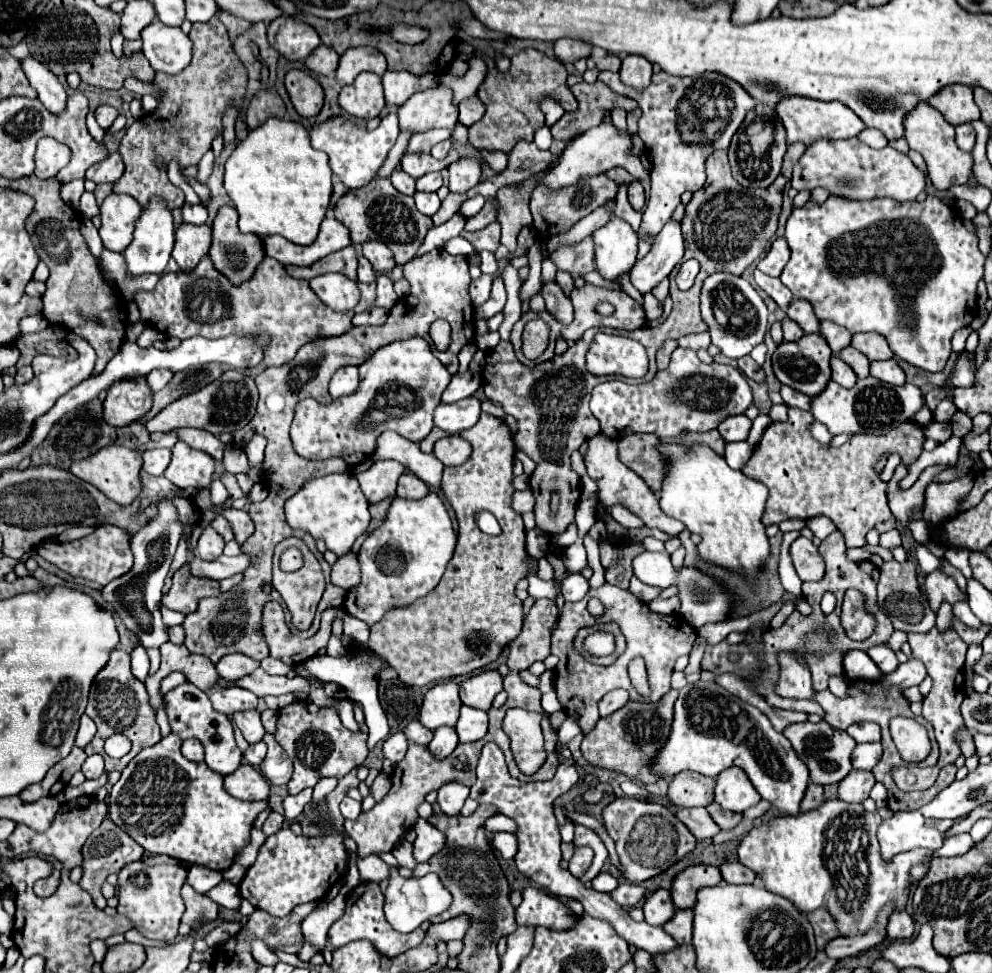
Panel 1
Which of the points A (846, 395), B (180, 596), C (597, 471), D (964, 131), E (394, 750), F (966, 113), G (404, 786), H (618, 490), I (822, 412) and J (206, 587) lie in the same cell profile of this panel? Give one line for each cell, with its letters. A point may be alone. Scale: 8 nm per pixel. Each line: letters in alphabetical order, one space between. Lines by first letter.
A I
B J
C H
D
E
F
G

